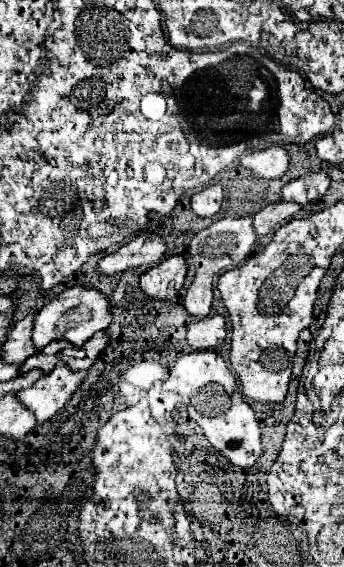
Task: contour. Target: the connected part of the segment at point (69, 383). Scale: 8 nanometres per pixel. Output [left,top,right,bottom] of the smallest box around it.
[16,362,84,424]

